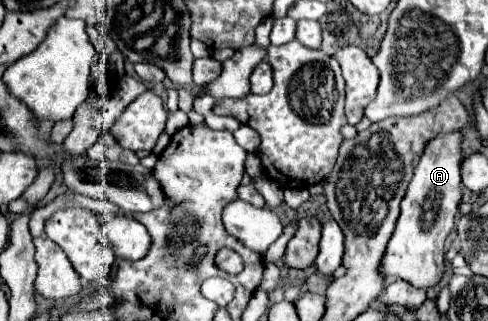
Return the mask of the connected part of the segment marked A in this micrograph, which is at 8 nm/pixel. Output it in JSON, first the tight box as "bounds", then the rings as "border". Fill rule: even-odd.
{"bounds":[380,132,462,290],"border":[[[452,132],[434,138],[426,146],[402,200],[394,236],[390,238],[380,264],[384,280],[400,278],[418,290],[428,290],[440,282],[444,274],[444,242],[454,228],[454,218],[462,198],[460,140],[460,132]]]}

